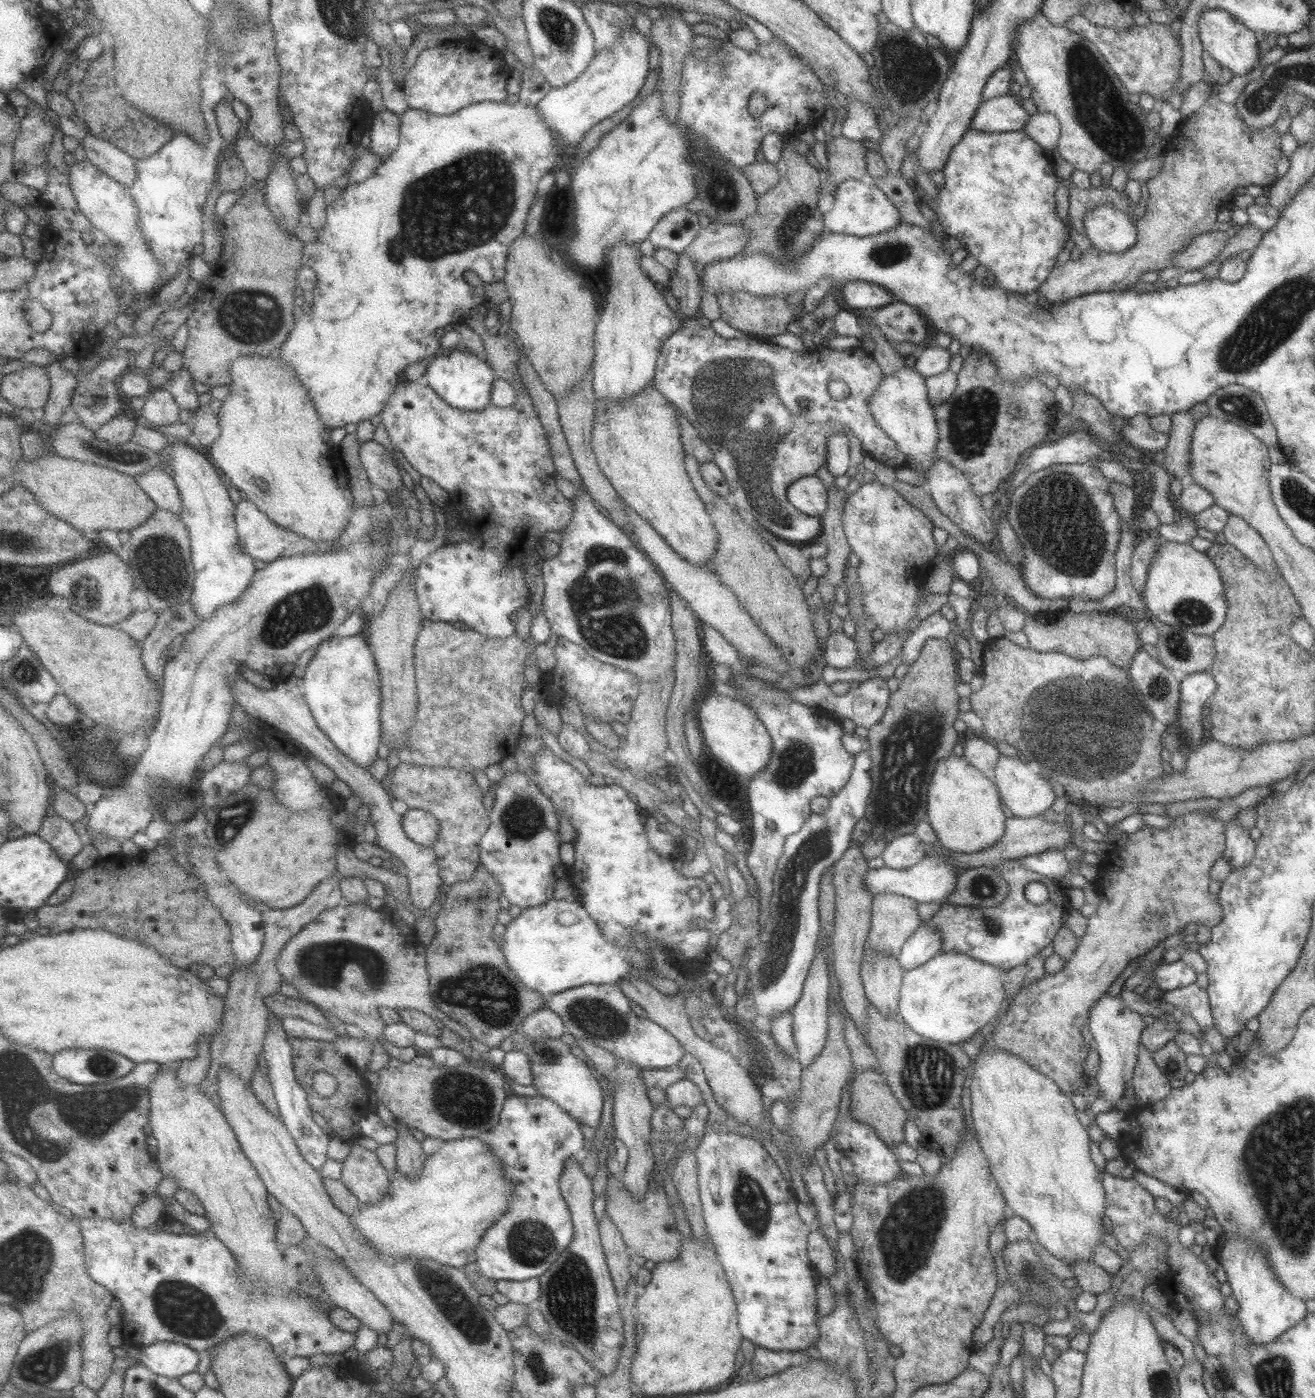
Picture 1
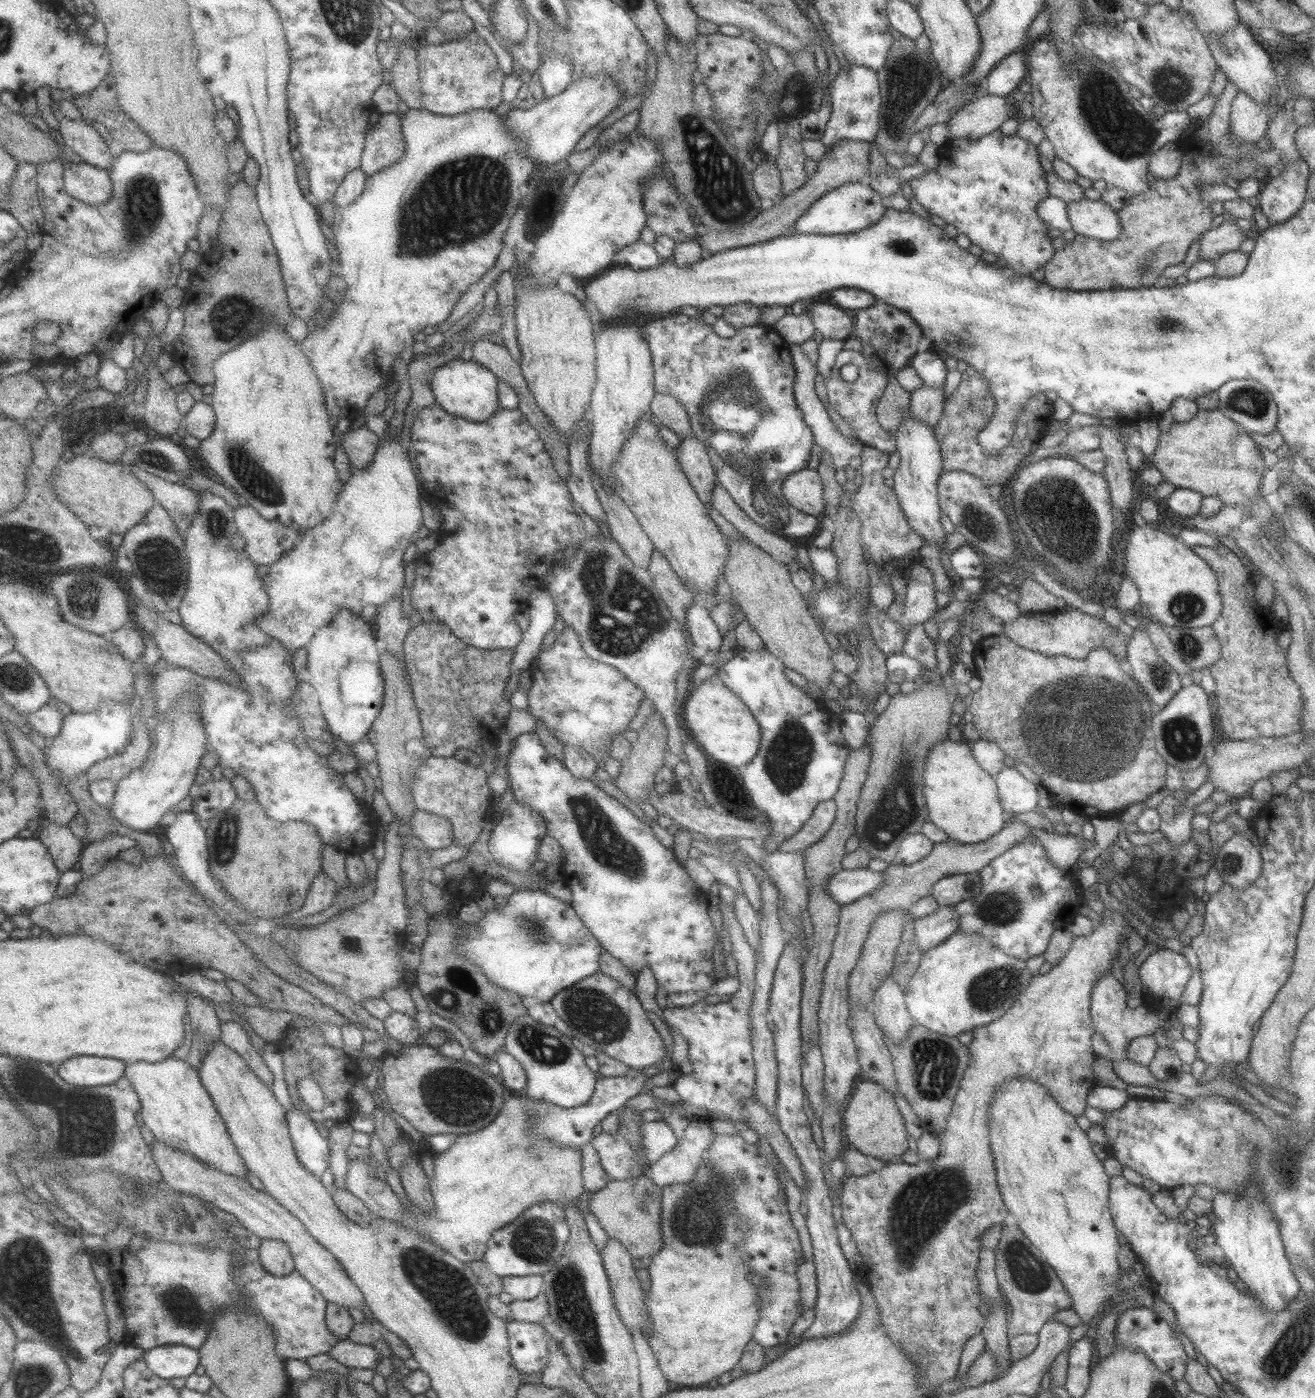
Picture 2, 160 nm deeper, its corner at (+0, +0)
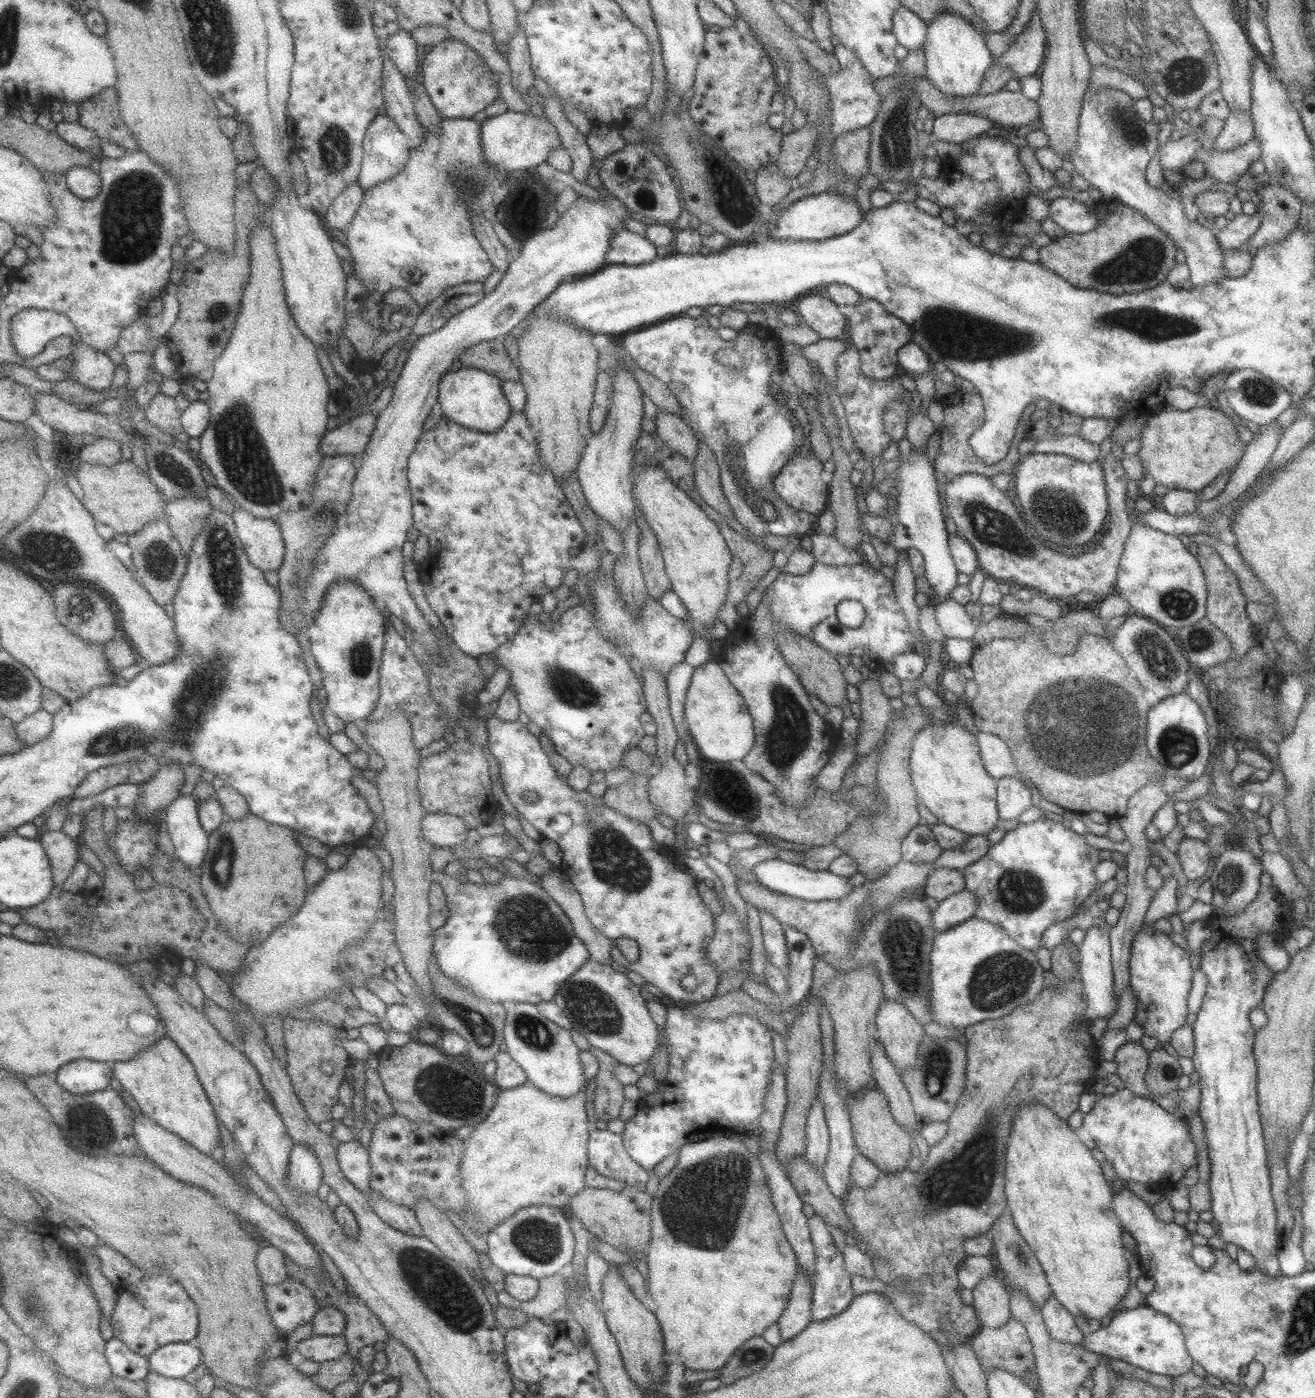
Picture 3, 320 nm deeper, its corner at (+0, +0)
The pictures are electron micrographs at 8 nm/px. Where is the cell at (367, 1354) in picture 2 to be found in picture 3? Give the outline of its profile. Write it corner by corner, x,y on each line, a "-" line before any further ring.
313,1333
299,1341
296,1350
306,1359
324,1363
341,1358
345,1353
349,1353
350,1348
344,1335
327,1336

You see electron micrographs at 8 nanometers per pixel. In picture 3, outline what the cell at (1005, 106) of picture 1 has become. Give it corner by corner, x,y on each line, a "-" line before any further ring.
949,113
933,118
930,136
945,143
963,143
987,131
993,122
974,113

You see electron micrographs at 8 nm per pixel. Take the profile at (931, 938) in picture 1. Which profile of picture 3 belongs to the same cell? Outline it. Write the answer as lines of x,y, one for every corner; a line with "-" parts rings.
967,887
947,895
931,912
934,932
947,930
960,922
969,920
975,913
976,898

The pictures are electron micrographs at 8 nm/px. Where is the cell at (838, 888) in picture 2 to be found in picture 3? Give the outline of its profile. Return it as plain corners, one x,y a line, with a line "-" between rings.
777,857
774,859
758,862
754,867
750,868
756,881
769,890
800,898
803,900
820,901
820,900
837,900
843,898
852,889
847,884
846,877
837,876
828,869
820,871
811,871
805,869
803,865
796,865
785,862

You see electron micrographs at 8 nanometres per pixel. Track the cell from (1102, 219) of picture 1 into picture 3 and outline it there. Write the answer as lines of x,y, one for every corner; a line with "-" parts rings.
1055,198
1049,204
1049,219
1066,233
1084,234
1097,228
1098,219
1094,208
1072,200

